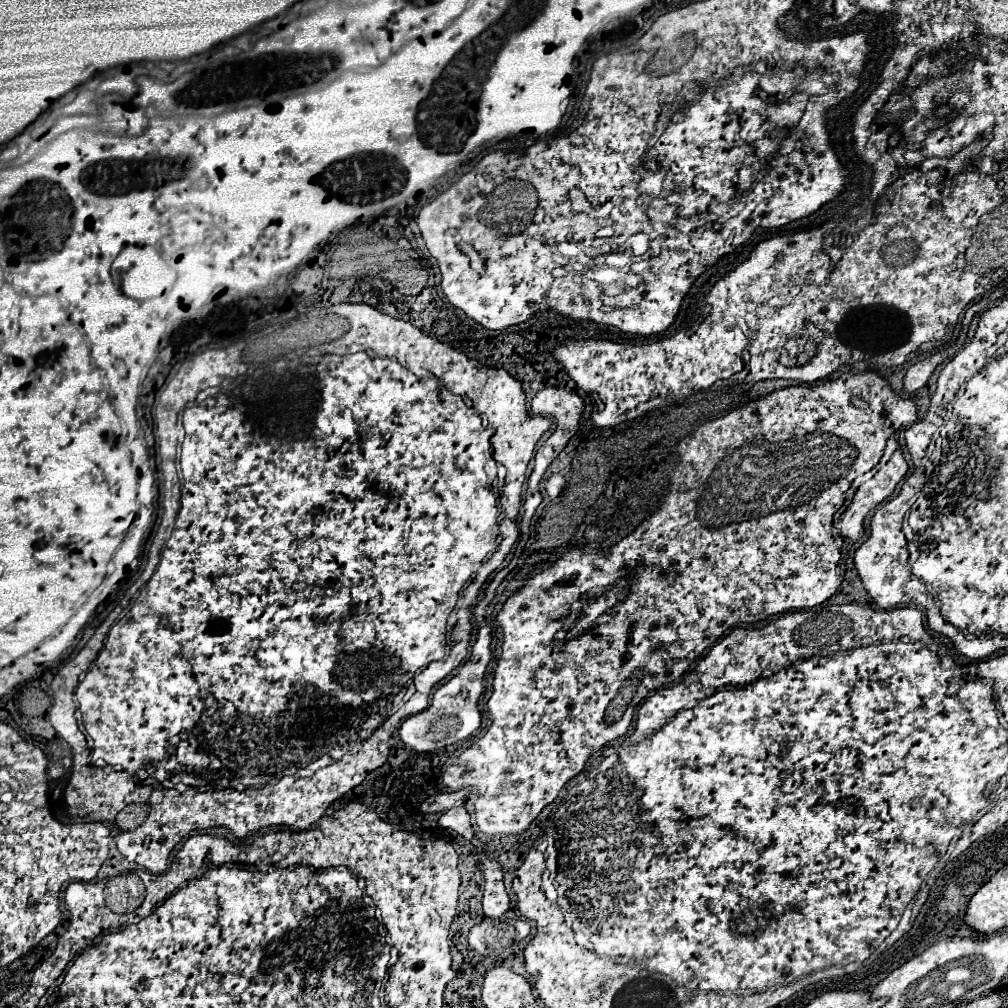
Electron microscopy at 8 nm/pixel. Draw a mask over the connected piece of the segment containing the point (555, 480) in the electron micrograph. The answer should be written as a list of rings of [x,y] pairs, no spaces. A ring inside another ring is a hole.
[[[552,474],[548,480],[546,480],[546,492],[550,498],[556,498],[564,488],[564,478],[560,474]]]

